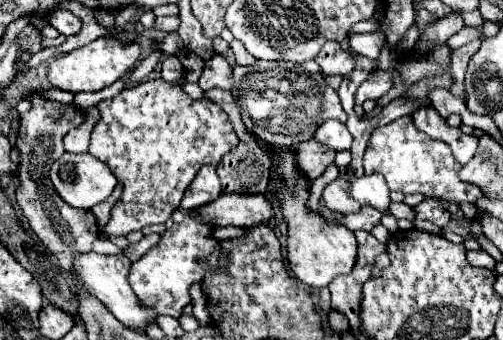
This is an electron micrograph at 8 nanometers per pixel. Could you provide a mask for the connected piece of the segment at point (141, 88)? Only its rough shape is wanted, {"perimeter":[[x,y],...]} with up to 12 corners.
{"perimeter":[[186,79],[96,105],[122,185],[104,235],[166,223],[240,139]]}

